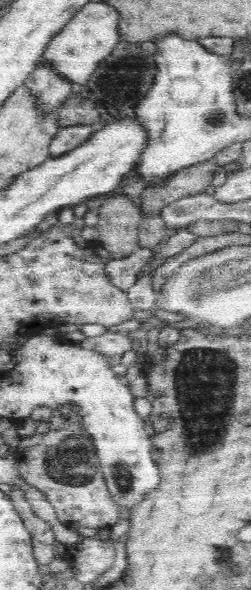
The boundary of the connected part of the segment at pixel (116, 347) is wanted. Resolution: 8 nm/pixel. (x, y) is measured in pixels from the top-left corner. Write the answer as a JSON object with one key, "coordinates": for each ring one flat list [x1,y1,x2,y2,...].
{"coordinates":[[126,330,121,332,108,331,100,336,86,337,79,342,81,348,85,350,96,350,100,352,109,366,115,366,121,362,124,352,133,350,131,342,133,338,129,337]]}

